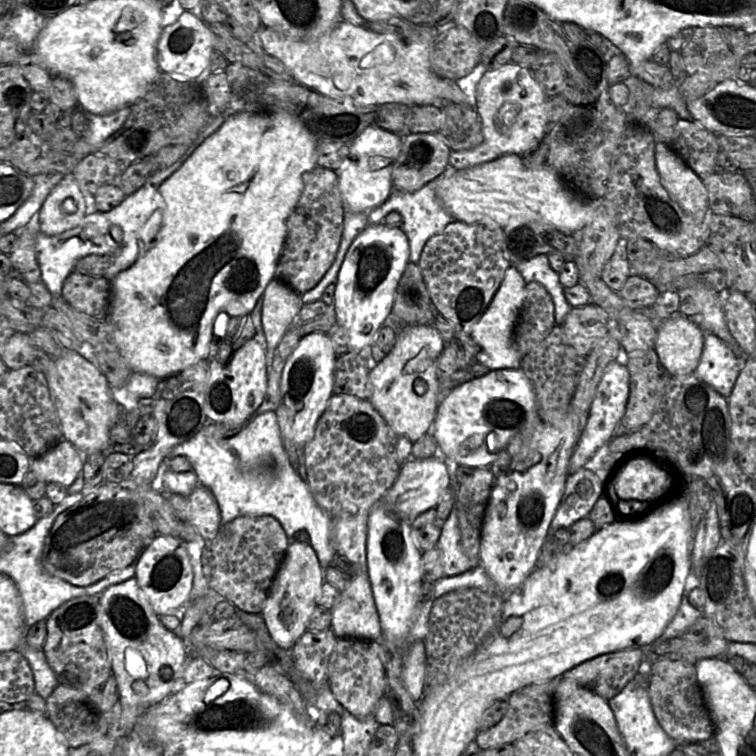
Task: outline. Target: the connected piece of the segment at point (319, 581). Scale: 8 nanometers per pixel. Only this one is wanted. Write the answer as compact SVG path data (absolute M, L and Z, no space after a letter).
M289 538L288 548L272 581L261 612L269 633L278 646L287 650L292 649L308 630L309 619L317 607L325 581L325 570L321 568L310 543Z

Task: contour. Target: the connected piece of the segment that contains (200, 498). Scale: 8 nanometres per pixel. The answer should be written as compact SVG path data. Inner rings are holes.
M198 485L187 499L190 506L189 523L205 541L213 539L221 527L220 510L213 494Z

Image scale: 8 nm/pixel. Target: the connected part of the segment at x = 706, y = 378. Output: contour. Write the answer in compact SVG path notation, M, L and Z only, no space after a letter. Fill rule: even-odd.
M704 333L703 350L693 374L728 399L739 375L738 359L717 336Z

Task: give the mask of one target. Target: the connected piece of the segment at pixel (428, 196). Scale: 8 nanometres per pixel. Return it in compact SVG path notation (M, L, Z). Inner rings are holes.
M438 178L428 182L414 192L407 192L393 188L389 197L380 205L367 212L368 225L382 223L385 216L390 212L397 212L402 217L401 228L406 234L409 242L409 261L418 263L421 252L426 242L443 229L452 221L456 221L443 207L437 197Z

